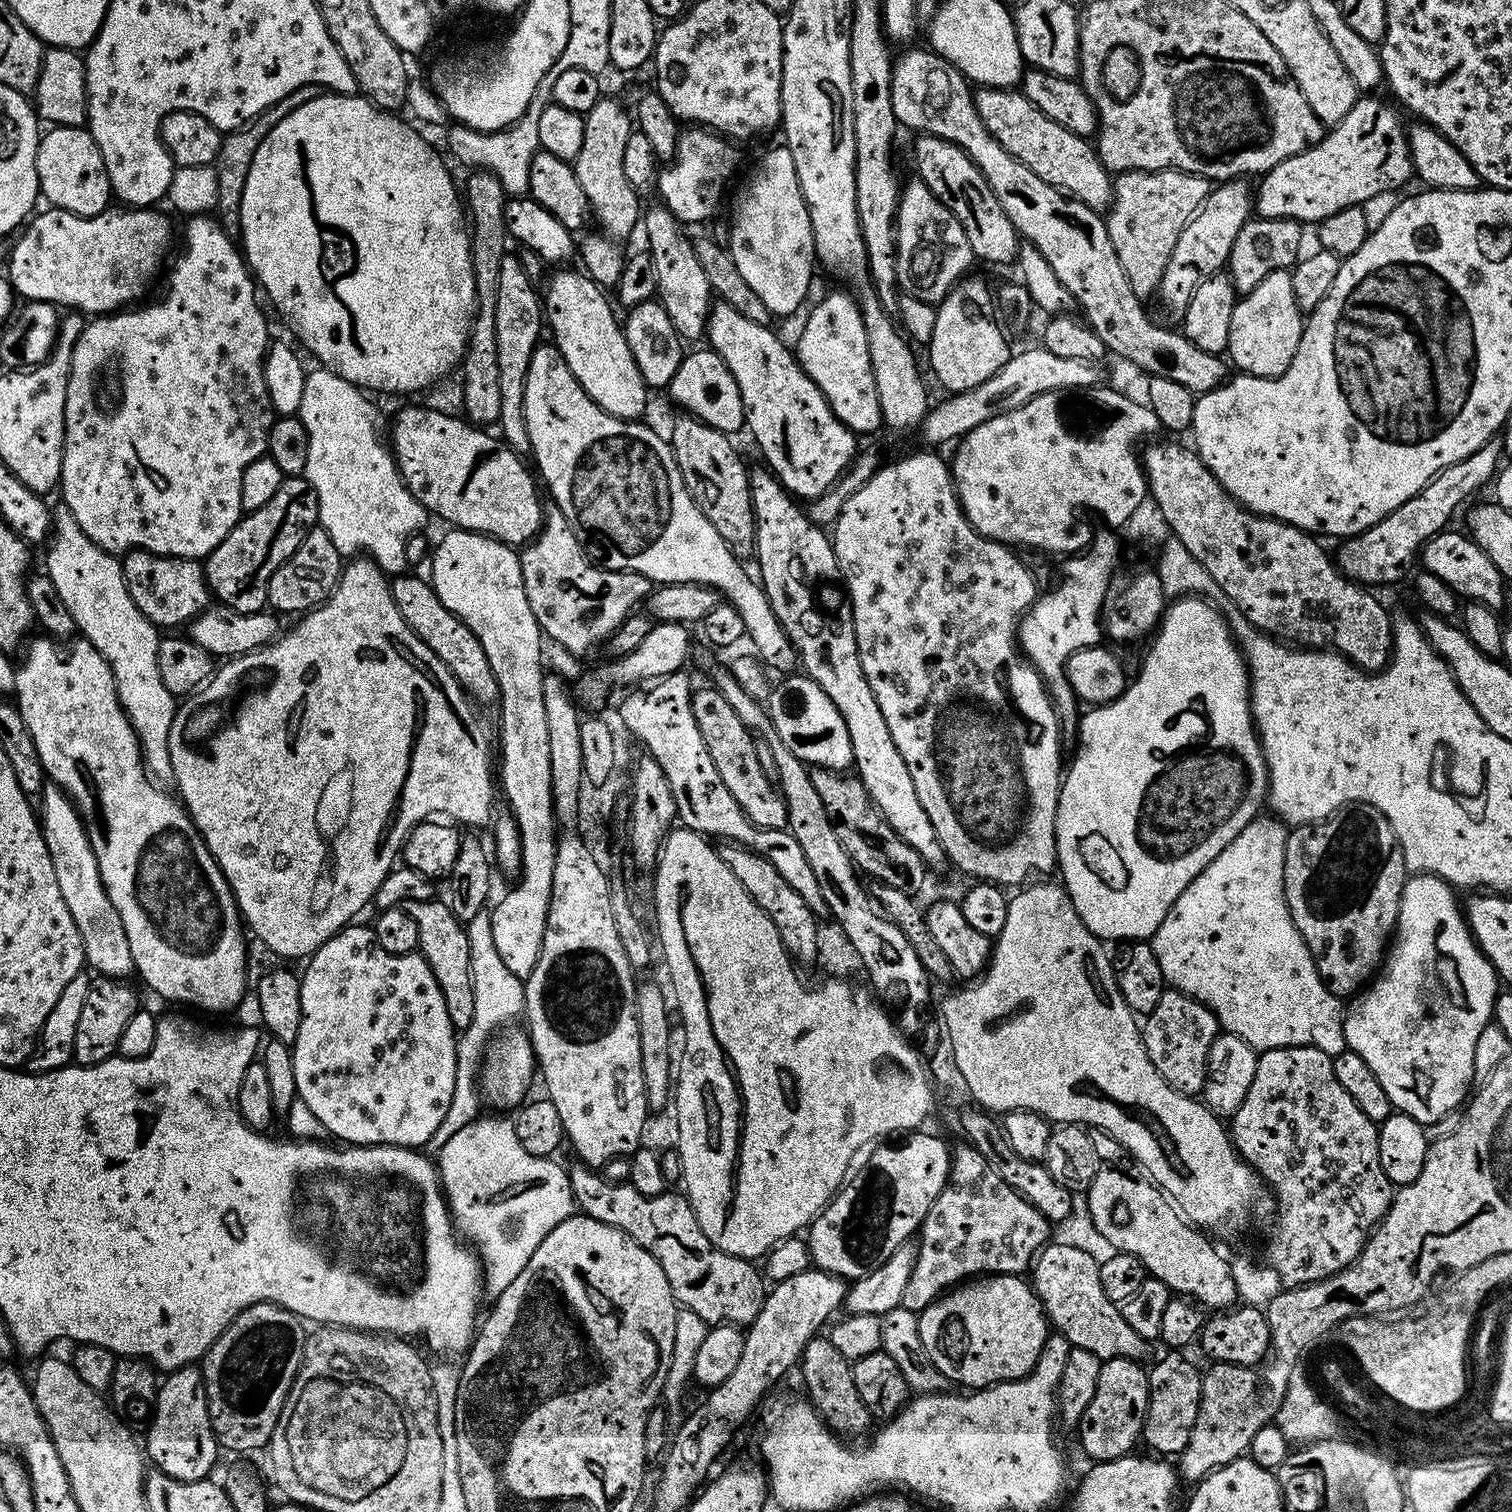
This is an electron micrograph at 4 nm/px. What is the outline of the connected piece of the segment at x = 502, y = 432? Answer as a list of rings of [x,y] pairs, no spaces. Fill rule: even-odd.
[[[505,254],[498,273],[498,302],[494,306],[494,330],[498,338],[498,390],[502,393],[498,432],[505,444],[521,454],[532,451],[530,434],[526,430],[524,391],[530,358],[542,340],[542,296],[536,288],[526,270],[522,270],[519,255]]]

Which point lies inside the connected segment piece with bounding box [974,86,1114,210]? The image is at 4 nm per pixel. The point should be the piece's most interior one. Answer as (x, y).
(1068, 162)

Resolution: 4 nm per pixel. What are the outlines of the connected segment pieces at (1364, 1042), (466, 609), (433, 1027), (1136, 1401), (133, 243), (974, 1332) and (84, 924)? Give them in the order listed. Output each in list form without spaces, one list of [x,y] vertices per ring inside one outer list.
[[[1412,874],[1405,879],[1404,889],[1400,895],[1400,912],[1396,916],[1394,939],[1387,949],[1386,959],[1383,961],[1378,975],[1371,981],[1372,989],[1369,992],[1361,991],[1351,1001],[1353,1004],[1349,1008],[1347,1005],[1346,1011],[1343,1013],[1345,1045],[1351,1051],[1359,1054],[1366,1061],[1366,1066],[1370,1066],[1370,1070],[1374,1070],[1374,1078],[1378,1078],[1378,1082],[1382,1082],[1382,1090],[1386,1090],[1393,1109],[1397,1113],[1414,1118],[1425,1126],[1442,1119],[1447,1112],[1456,1112],[1459,1104],[1463,1105],[1469,1099],[1468,1087],[1473,1087],[1474,1084],[1474,1045],[1478,1043],[1478,1034],[1482,1034],[1484,1027],[1493,1019],[1498,995],[1498,987],[1496,988],[1498,975],[1495,967],[1484,956],[1482,949],[1477,947],[1468,921],[1465,919],[1465,913],[1462,911],[1461,901],[1456,901],[1455,894],[1457,895],[1453,885],[1447,884],[1440,876]]]
[[[458,528],[448,530],[448,533],[441,538],[440,545],[437,548],[435,545],[431,557],[433,560],[432,589],[438,594],[442,606],[446,606],[446,610],[450,610],[455,614],[476,635],[478,642],[482,642],[482,650],[486,650],[486,658],[490,658],[490,670],[494,670],[496,681],[500,687],[500,698],[498,701],[498,709],[500,708],[500,760],[498,756],[498,776],[499,779],[501,776],[504,782],[504,792],[510,804],[508,806],[518,822],[520,841],[522,842],[522,862],[520,863],[520,875],[515,883],[513,883],[517,884],[496,905],[494,905],[495,903],[491,905],[490,915],[492,917],[492,929],[494,930],[494,946],[498,950],[499,956],[502,957],[502,963],[510,970],[510,974],[514,974],[519,980],[525,981],[534,970],[534,966],[538,962],[540,951],[542,950],[542,938],[546,930],[546,918],[550,910],[550,898],[552,897],[552,887],[554,886],[554,858],[556,857],[556,842],[558,839],[558,831],[556,832],[558,817],[556,807],[552,801],[552,779],[550,778],[550,734],[546,730],[546,702],[544,701],[544,677],[546,669],[540,665],[540,640],[542,641],[542,633],[539,622],[534,618],[534,614],[530,610],[530,602],[526,602],[524,583],[522,582],[520,552],[513,545],[503,544],[501,540],[496,540],[492,536],[484,536],[480,532],[468,532],[464,528]]]
[[[353,923],[340,929],[331,936],[317,952],[307,957],[308,964],[300,976],[302,990],[302,1022],[298,1026],[298,1038],[291,1045],[294,1058],[294,1082],[299,1100],[310,1106],[314,1118],[322,1122],[329,1137],[337,1136],[340,1142],[348,1146],[362,1144],[393,1144],[399,1148],[415,1148],[427,1145],[428,1139],[438,1130],[442,1118],[446,1118],[446,1110],[450,1110],[450,1098],[454,1098],[454,1082],[456,1081],[456,1046],[458,1029],[450,1022],[450,1014],[446,1014],[446,998],[442,998],[442,990],[438,990],[438,978],[434,978],[434,970],[416,952],[406,954],[390,954],[386,950],[374,946],[374,932],[371,927]]]
[[[1130,1358],[1105,1360],[1100,1365],[1098,1387],[1094,1389],[1094,1398],[1086,1406],[1078,1425],[1080,1448],[1089,1456],[1089,1461],[1099,1462],[1127,1456],[1141,1439],[1144,1431],[1144,1419],[1148,1413],[1148,1377],[1143,1363]]]
[[[109,206],[97,216],[75,216],[54,207],[49,207],[48,212],[37,211],[15,237],[16,245],[8,256],[6,277],[12,288],[21,297],[24,295],[25,301],[45,300],[57,306],[65,304],[68,310],[80,314],[115,313],[131,305],[128,304],[131,300],[140,300],[147,294],[172,244],[172,224],[156,210],[152,206]]]
[[[988,1274],[971,1282],[953,1287],[928,1305],[918,1316],[922,1334],[922,1350],[934,1362],[937,1370],[955,1384],[965,1384],[965,1389],[979,1390],[1006,1380],[1023,1380],[1038,1363],[1040,1351],[1046,1347],[1050,1325],[1044,1315],[1044,1305],[1027,1279],[1016,1274]]]
[[[48,782],[38,801],[38,814],[44,841],[50,850],[50,862],[54,862],[54,874],[58,877],[58,890],[62,890],[62,902],[66,902],[70,910],[74,926],[78,926],[87,967],[104,978],[131,977],[134,958],[130,954],[130,938],[126,938],[122,914],[114,910],[114,902],[110,902],[106,894],[88,831],[84,829],[84,821],[80,819],[75,804],[58,785]]]

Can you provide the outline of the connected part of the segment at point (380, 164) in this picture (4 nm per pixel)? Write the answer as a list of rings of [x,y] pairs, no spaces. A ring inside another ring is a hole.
[[[325,94],[298,106],[266,138],[262,138],[262,146],[254,154],[254,162],[250,162],[250,174],[246,174],[246,190],[242,190],[242,202],[240,203],[240,234],[242,241],[242,252],[246,257],[246,263],[259,287],[266,295],[272,299],[272,304],[284,315],[286,323],[292,327],[292,332],[317,356],[319,363],[330,372],[336,372],[342,378],[346,378],[350,383],[356,385],[361,390],[373,388],[376,392],[416,392],[427,390],[436,380],[440,380],[463,361],[465,351],[468,346],[468,334],[472,331],[472,317],[476,310],[476,287],[474,286],[474,270],[472,269],[472,259],[470,258],[470,228],[466,223],[466,212],[462,207],[462,196],[451,181],[451,174],[446,166],[443,165],[442,155],[436,153],[434,149],[426,144],[414,132],[407,119],[399,120],[399,115],[386,112],[383,108],[377,108],[371,104],[363,95],[360,94]]]

